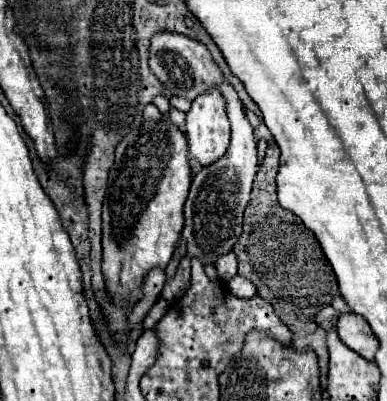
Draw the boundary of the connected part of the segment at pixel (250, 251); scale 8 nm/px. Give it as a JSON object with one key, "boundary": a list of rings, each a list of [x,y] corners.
{"boundary":[[[268,147],[256,173],[252,197],[244,211],[244,231],[234,245],[234,253],[238,257],[238,273],[258,289],[262,299],[274,303],[274,311],[282,323],[286,323],[294,335],[308,335],[318,327],[316,321],[300,321],[300,317],[292,317],[288,309],[292,309],[292,305],[320,309],[320,305],[330,305],[332,299],[340,295],[340,291],[332,265],[322,253],[314,233],[308,233],[304,223],[292,211],[280,207],[276,199],[278,163],[280,149]]]}

